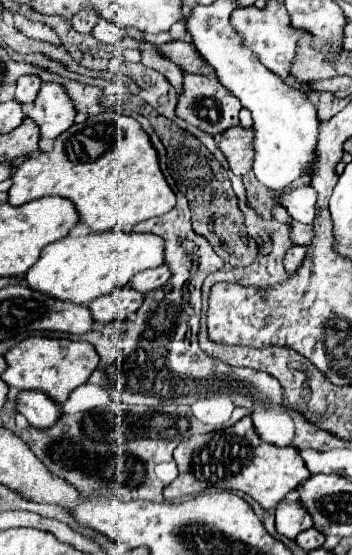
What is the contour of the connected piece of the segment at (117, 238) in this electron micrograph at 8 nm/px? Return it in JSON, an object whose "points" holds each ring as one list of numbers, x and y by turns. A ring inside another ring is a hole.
{"points":[[80,223,66,238,48,244,40,260,26,272,28,286,54,298,88,304,94,298,112,292,114,288,126,286,134,274,164,264,164,238,156,234,116,230,108,230,104,234,90,232,87,225]]}

